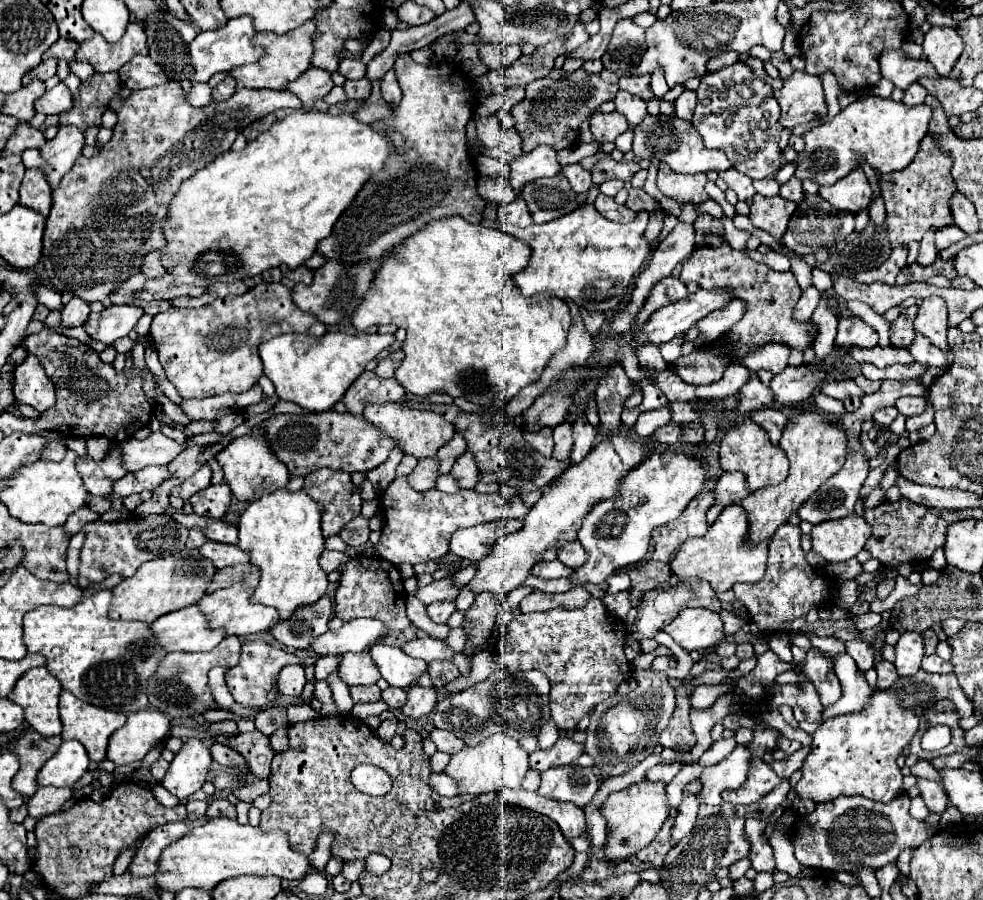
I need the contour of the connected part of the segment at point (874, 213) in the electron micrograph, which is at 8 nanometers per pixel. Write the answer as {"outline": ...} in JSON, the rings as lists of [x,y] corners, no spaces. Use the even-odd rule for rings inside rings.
{"outline":[[[878,196],[872,204],[870,204],[870,220],[872,224],[884,224],[884,218],[886,218],[886,210],[884,210],[884,202],[882,202],[882,196]]]}

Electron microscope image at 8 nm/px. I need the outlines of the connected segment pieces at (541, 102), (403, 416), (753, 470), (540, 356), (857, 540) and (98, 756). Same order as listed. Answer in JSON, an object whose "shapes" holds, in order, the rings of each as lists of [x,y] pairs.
{"shapes":[[[[554,68],[550,76],[528,84],[524,100],[512,108],[516,130],[522,138],[522,152],[528,154],[540,144],[554,146],[556,150],[576,146],[580,124],[588,120],[590,114],[602,102],[614,100],[616,92],[604,92],[604,90],[618,90],[618,80],[624,74],[626,72],[618,72],[618,70],[602,70],[600,74],[586,74],[582,68],[574,74],[564,74],[562,68]]],[[[400,402],[384,404],[384,406],[368,406],[364,410],[364,418],[370,424],[374,424],[376,428],[384,430],[388,438],[396,440],[398,448],[404,454],[410,454],[410,456],[414,456],[418,460],[422,460],[422,458],[436,458],[438,448],[442,448],[446,442],[450,442],[454,432],[456,432],[456,430],[452,430],[450,422],[444,422],[444,418],[440,418],[438,414],[424,412],[424,410],[410,410],[410,408],[400,406]]],[[[746,420],[732,426],[724,434],[720,444],[720,468],[724,472],[742,472],[746,476],[748,490],[756,492],[760,488],[780,484],[788,476],[788,458],[784,458],[780,446],[772,446],[768,438],[764,438],[764,430],[760,430],[760,426],[754,426],[752,420]]],[[[448,216],[448,218],[440,218],[436,222],[428,222],[424,228],[420,228],[416,234],[408,236],[404,242],[400,242],[400,246],[394,246],[394,254],[386,256],[380,270],[376,272],[376,278],[372,280],[372,288],[366,292],[366,296],[362,298],[360,306],[356,306],[356,310],[352,312],[350,320],[354,324],[354,328],[358,330],[366,330],[368,326],[374,324],[396,324],[400,328],[406,330],[406,340],[402,344],[402,352],[406,354],[402,364],[398,366],[394,378],[402,384],[402,388],[406,392],[418,394],[418,396],[428,396],[428,394],[448,394],[452,398],[456,396],[464,396],[468,402],[480,404],[480,406],[488,406],[492,402],[492,398],[504,396],[506,392],[518,392],[520,388],[536,382],[540,378],[540,374],[544,372],[544,366],[548,364],[548,358],[552,358],[552,354],[556,350],[560,350],[560,346],[564,346],[566,336],[568,336],[568,328],[570,328],[570,310],[566,306],[564,300],[560,300],[552,294],[534,294],[534,296],[524,296],[518,286],[514,284],[514,274],[522,268],[526,268],[528,260],[530,260],[530,246],[524,244],[522,240],[508,236],[502,230],[496,228],[486,228],[482,224],[472,224],[468,220],[464,220],[462,216]]],[[[850,514],[840,520],[820,522],[812,528],[812,550],[826,562],[844,562],[854,558],[870,538],[868,522]]],[[[66,690],[60,694],[60,718],[62,740],[82,742],[88,758],[98,764],[106,758],[110,734],[126,724],[126,714],[86,704]]]]}

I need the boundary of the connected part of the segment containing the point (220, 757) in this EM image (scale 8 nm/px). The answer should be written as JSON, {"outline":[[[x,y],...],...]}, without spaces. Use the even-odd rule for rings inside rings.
{"outline":[[[218,742],[212,744],[210,752],[212,752],[212,758],[218,764],[222,764],[222,766],[238,766],[238,768],[246,768],[248,766],[246,760],[242,758],[242,754],[238,754],[236,750],[232,750],[232,748],[224,746],[224,744],[218,744]]]}

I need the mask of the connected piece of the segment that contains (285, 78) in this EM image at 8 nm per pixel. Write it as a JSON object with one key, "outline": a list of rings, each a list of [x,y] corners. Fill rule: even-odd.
{"outline":[[[308,20],[302,26],[294,28],[288,34],[282,34],[282,36],[280,34],[256,34],[254,44],[260,44],[264,48],[264,56],[254,64],[238,66],[236,70],[230,70],[230,76],[238,82],[240,88],[254,88],[254,90],[262,90],[262,88],[280,90],[280,88],[284,88],[288,82],[296,80],[302,72],[306,72],[310,68],[314,30],[316,30],[314,20]]]}

